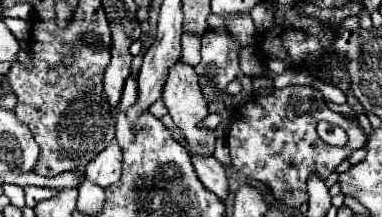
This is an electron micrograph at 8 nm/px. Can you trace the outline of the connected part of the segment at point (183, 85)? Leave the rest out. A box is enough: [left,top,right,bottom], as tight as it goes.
[162,62,216,156]

